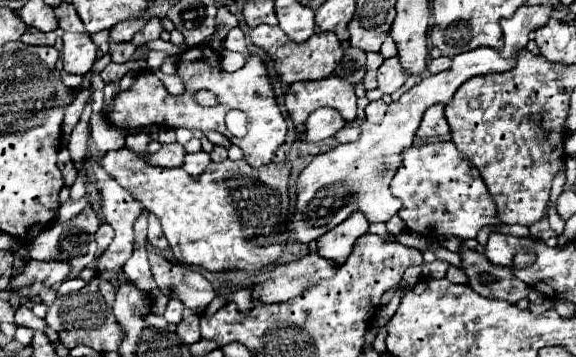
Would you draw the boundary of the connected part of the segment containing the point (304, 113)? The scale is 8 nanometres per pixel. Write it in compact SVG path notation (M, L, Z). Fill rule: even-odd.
M329 76L317 84L291 84L285 94L285 108L295 126L303 124L317 108L333 108L345 122L353 122L357 118L357 96L351 84L339 76Z

